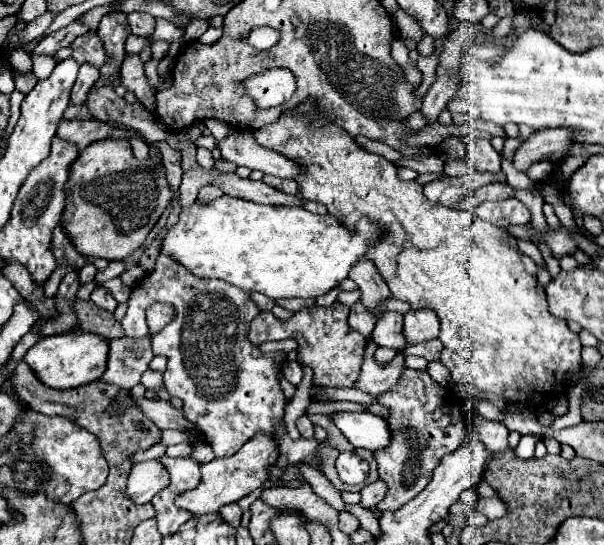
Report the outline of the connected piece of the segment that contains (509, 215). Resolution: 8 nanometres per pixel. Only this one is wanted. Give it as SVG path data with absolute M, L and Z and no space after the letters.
M508 198L508 200L500 200L500 202L482 202L476 206L474 214L500 228L506 228L510 224L528 224L530 222L530 212L516 198Z

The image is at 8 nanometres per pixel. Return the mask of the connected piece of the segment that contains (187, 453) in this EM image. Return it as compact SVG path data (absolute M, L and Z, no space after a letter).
M184 442L184 444L176 444L176 446L168 446L166 456L170 456L170 458L190 458L192 456L192 444Z

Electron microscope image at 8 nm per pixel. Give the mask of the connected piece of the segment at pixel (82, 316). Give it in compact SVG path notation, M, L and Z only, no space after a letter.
M76 300L74 310L78 314L80 320L80 328L84 332L92 332L98 336L104 336L108 340L114 338L122 338L124 336L124 328L120 326L120 322L114 318L112 312L98 308L94 302L84 302L84 300Z

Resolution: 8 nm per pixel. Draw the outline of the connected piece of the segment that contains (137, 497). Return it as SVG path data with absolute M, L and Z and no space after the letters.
M160 460L140 462L140 464L134 464L134 468L128 476L126 496L130 500L134 500L136 504L146 504L160 490L168 488L168 484L170 484L170 474Z

